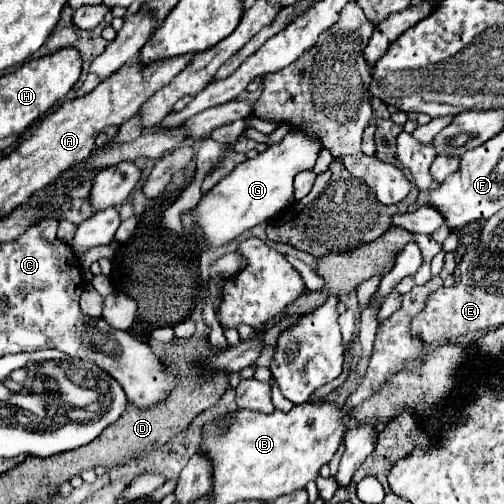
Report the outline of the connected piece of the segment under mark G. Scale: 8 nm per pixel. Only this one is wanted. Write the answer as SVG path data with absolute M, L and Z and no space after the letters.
M290 130L280 144L272 144L256 158L238 164L230 176L226 176L222 182L218 182L218 186L214 186L208 194L204 194L198 208L182 216L186 230L192 232L194 226L200 226L206 236L202 248L210 248L210 246L224 246L242 232L254 228L256 224L272 220L282 210L286 210L290 202L294 202L292 196L294 176L298 172L312 170L322 148L324 146L320 138L314 138L312 134L306 134L302 130Z

